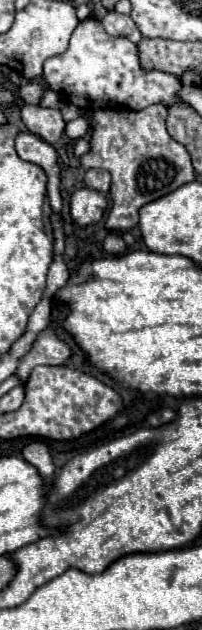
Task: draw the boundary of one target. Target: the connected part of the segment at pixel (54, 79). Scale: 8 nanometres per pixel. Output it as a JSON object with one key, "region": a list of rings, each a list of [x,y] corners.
{"region":[[[98,19],[80,21],[70,37],[70,47],[66,53],[46,59],[42,77],[34,81],[24,81],[20,87],[20,95],[26,105],[38,105],[46,91],[54,91],[62,95],[66,103],[78,105],[82,111],[96,109],[130,109],[142,111],[154,103],[162,103],[166,107],[176,105],[180,99],[182,83],[178,77],[170,73],[162,73],[158,69],[142,69],[138,57],[138,45],[126,37],[108,35]]]}

